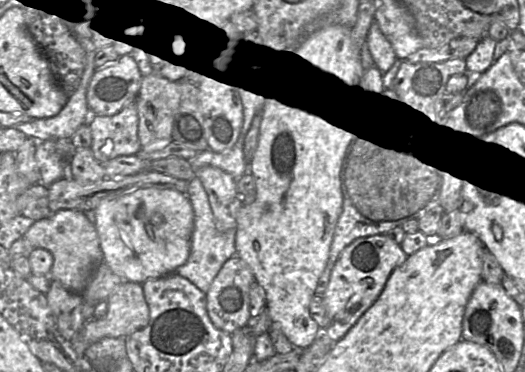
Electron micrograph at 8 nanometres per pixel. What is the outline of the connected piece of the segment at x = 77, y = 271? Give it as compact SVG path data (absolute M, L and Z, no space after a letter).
M64 209L47 218L36 220L23 237L34 249L43 248L53 255L53 266L49 276L32 274L26 279L33 288L45 295L50 289L51 281L60 282L69 291L82 292L95 266L103 260L95 224L91 223L81 210Z

